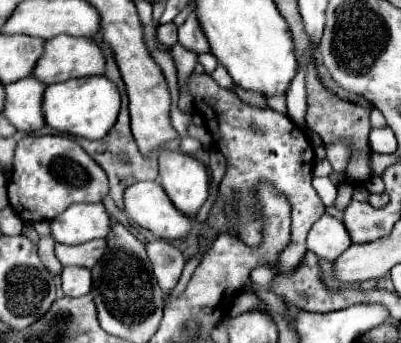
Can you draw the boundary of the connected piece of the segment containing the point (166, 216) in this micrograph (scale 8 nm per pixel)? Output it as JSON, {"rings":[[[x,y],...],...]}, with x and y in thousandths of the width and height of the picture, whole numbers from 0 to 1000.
{"rings":[[[392,528],[322,539],[307,563],[307,609],[347,662],[372,668],[397,697],[451,697],[481,662],[481,638],[431,603]]]}

